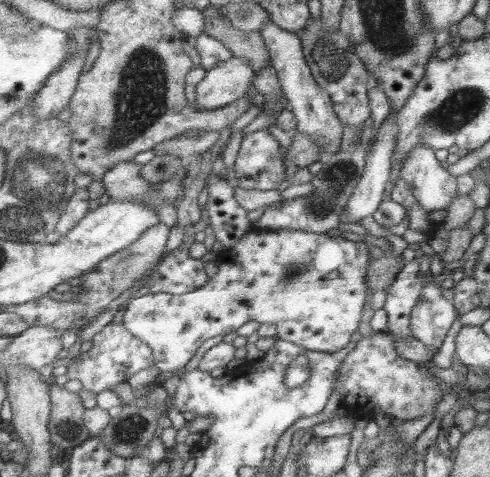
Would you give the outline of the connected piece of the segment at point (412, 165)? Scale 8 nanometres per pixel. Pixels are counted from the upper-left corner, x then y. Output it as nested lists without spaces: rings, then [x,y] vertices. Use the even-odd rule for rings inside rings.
[[[422,144],[414,146],[401,169],[402,178],[408,180],[406,184],[412,188],[414,199],[419,202],[421,208],[426,213],[447,210],[451,206],[452,200],[458,197],[458,182],[456,182],[456,177],[450,174],[449,169],[444,169],[440,165],[440,161],[436,159],[435,151],[432,148],[422,146]]]

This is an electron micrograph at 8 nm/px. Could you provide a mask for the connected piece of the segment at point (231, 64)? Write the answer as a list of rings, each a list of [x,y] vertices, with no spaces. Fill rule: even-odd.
[[[232,56],[206,71],[196,87],[196,110],[210,112],[244,96],[255,78],[252,64],[245,58]]]

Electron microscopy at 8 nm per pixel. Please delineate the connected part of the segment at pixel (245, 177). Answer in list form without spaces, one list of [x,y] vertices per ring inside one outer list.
[[[260,129],[244,135],[235,160],[237,186],[246,190],[272,190],[286,179],[286,165],[282,159],[280,142],[268,131]]]

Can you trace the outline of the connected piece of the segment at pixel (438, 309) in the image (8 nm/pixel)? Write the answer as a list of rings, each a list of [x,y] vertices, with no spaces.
[[[430,282],[423,286],[420,300],[410,312],[412,335],[438,353],[456,316],[459,314],[454,303],[444,298],[440,288]]]

